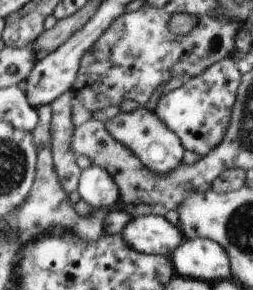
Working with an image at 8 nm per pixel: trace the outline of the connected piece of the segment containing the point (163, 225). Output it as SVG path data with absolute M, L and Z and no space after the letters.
M136 215L120 233L122 240L132 250L145 255L169 258L181 242L179 230L159 215Z

